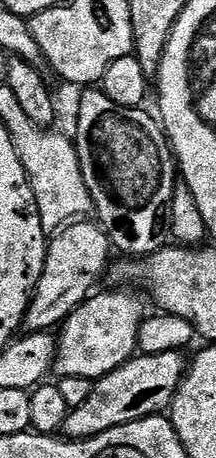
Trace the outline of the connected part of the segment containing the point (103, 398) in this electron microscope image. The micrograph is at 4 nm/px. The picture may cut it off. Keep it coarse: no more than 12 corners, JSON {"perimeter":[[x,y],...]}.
{"perimeter":[[182,352],[136,355],[98,378],[62,436],[84,441],[170,410]]}

